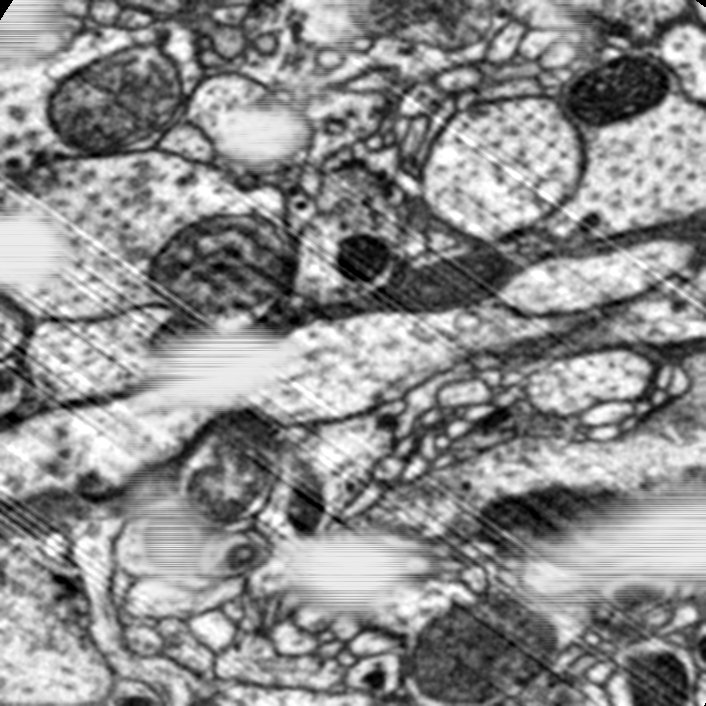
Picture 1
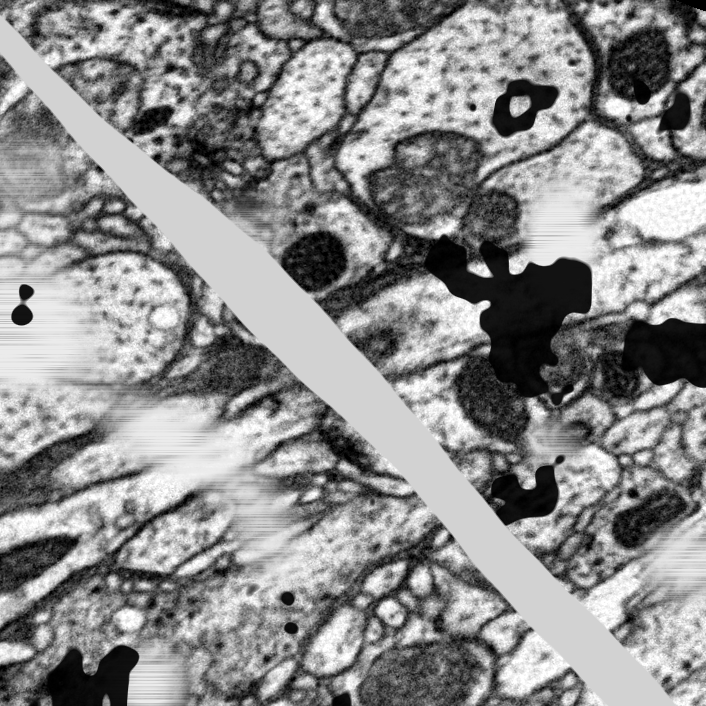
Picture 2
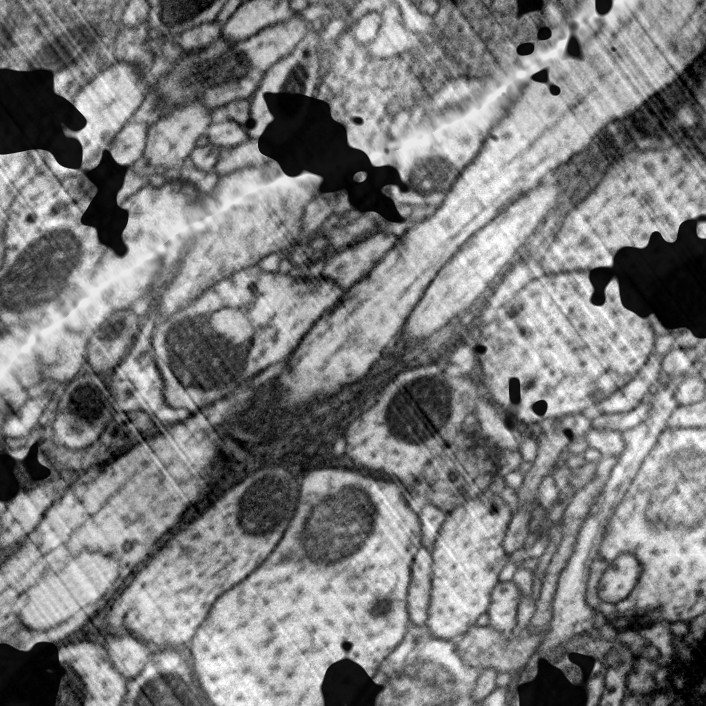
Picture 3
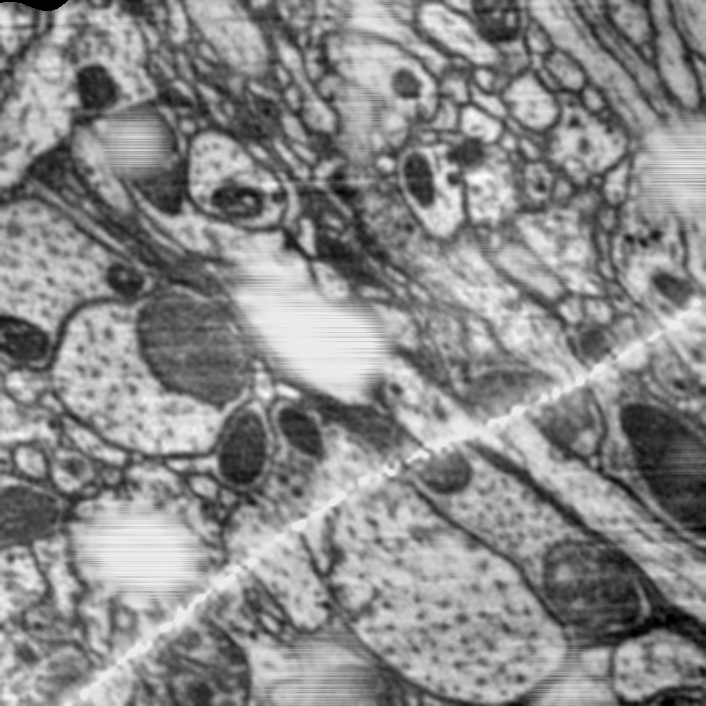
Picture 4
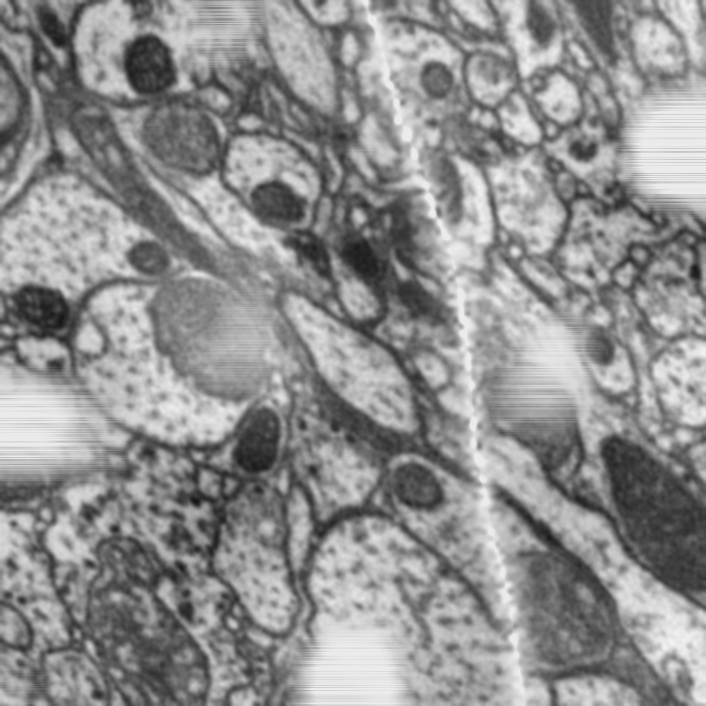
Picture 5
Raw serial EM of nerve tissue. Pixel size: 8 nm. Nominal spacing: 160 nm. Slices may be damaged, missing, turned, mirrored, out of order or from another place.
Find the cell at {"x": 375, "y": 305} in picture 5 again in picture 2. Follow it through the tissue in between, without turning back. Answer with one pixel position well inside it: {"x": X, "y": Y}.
{"x": 298, "y": 456}

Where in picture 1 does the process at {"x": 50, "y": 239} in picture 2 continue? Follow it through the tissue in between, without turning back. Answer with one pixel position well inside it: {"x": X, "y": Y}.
{"x": 503, "y": 47}

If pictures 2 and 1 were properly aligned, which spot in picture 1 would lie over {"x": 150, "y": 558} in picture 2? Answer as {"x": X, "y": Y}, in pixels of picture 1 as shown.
{"x": 620, "y": 382}

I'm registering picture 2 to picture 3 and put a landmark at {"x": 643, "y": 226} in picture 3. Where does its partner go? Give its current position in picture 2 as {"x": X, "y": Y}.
{"x": 13, "y": 403}

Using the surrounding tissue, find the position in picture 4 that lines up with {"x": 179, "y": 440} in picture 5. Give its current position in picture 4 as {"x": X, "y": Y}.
{"x": 176, "y": 455}

